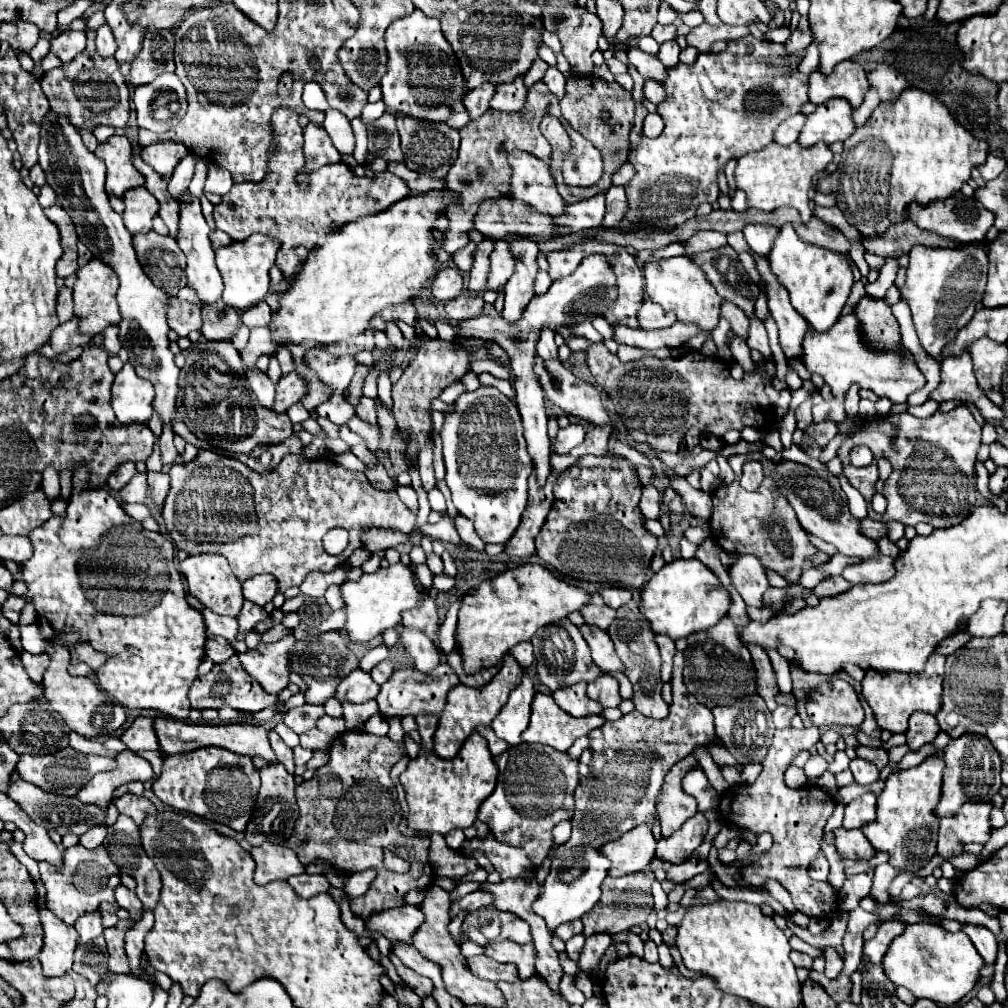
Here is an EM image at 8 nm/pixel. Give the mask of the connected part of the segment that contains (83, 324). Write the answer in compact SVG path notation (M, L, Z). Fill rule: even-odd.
M99 256L91 258L83 268L77 272L77 282L73 286L73 298L75 298L75 316L81 320L79 322L79 332L83 334L99 334L103 328L109 324L119 322L119 306L115 300L117 288L119 288L119 278L115 278L115 272L111 266L107 266Z

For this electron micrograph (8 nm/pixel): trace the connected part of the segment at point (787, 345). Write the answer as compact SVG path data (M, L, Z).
M755 256L755 262L757 262L759 274L767 280L767 296L769 296L767 304L769 304L771 316L775 318L775 322L779 326L779 344L781 344L787 360L801 360L801 356L803 356L801 344L807 334L807 322L799 314L795 314L795 310L787 298L787 290L783 286L779 286L779 282L775 280L775 274L771 272L767 258Z

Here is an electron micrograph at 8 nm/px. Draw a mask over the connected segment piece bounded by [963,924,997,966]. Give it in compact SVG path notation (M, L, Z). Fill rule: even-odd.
M963 924L963 932L971 938L971 942L975 944L977 952L983 956L985 964L995 964L997 958L997 940L993 936L993 932L985 926L973 926L973 924Z

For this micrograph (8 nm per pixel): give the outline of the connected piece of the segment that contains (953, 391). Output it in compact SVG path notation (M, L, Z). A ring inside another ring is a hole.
M961 352L957 356L949 356L941 364L941 384L933 390L931 398L935 402L947 400L963 400L967 404L975 404L985 418L985 422L995 422L1003 418L999 406L995 406L979 388L977 378L973 374L973 360L969 352Z

